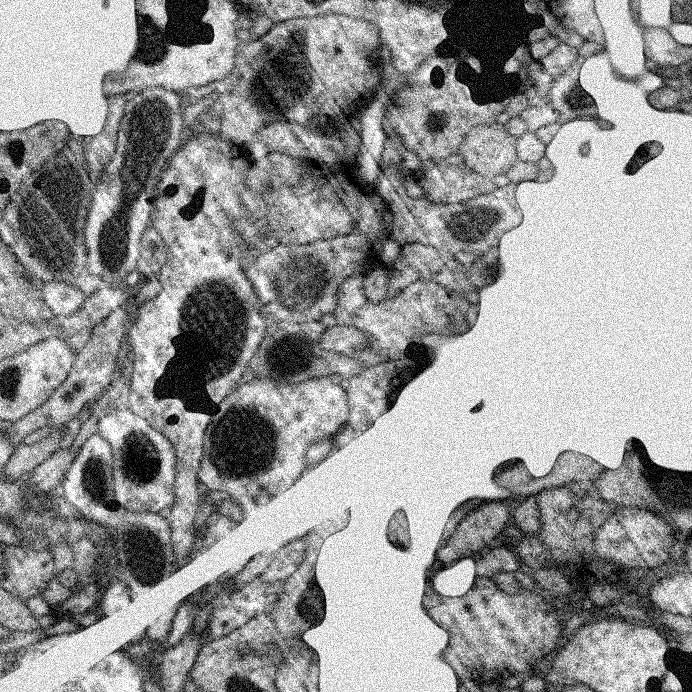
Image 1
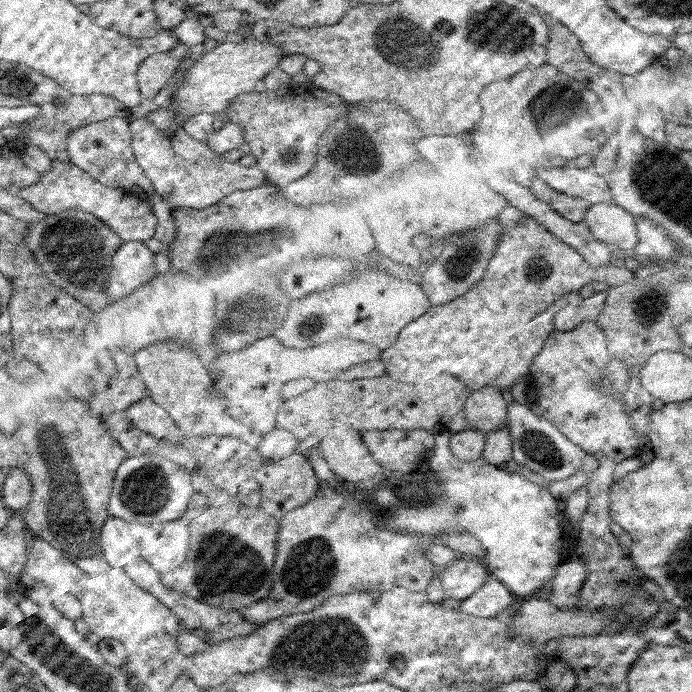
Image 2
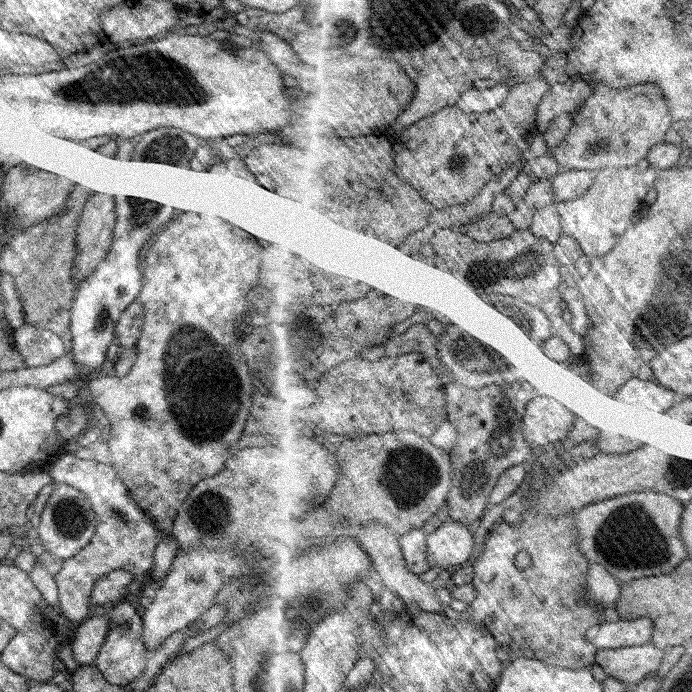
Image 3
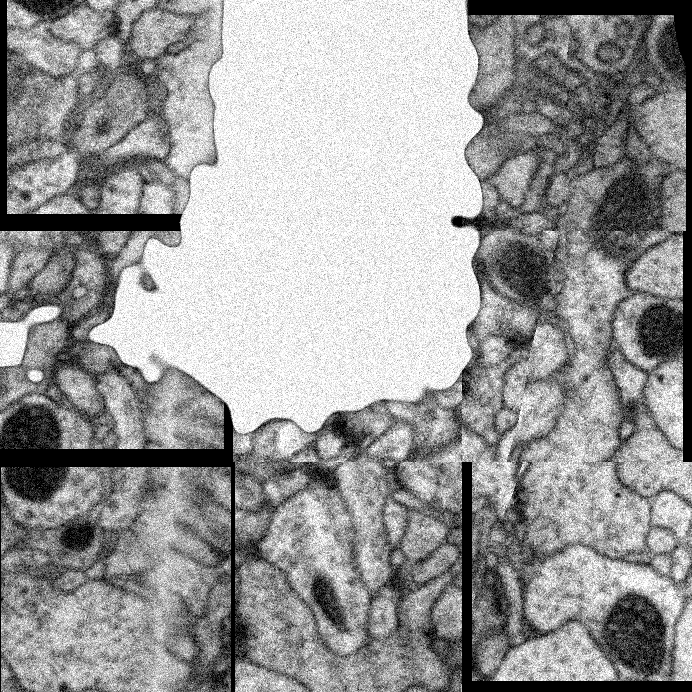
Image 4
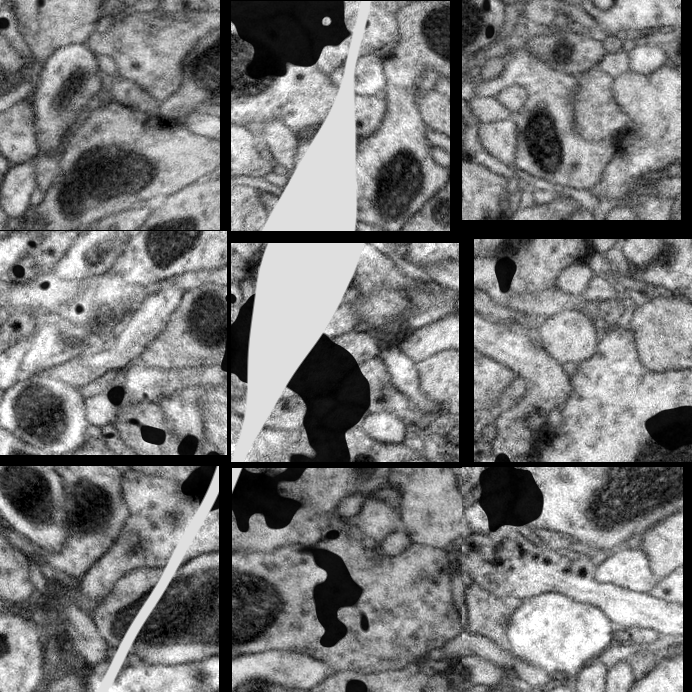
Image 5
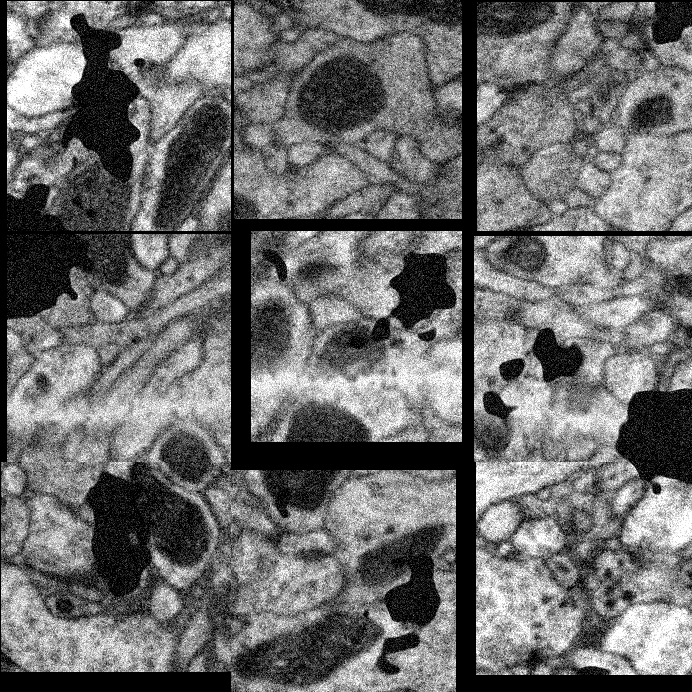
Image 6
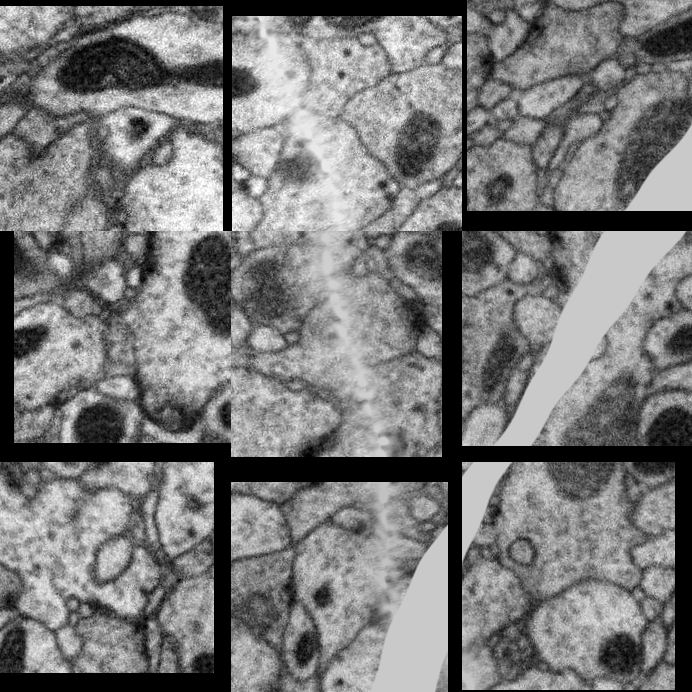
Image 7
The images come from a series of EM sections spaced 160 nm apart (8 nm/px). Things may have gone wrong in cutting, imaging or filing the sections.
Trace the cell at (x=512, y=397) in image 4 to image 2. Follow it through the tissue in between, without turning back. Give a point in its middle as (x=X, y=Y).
(x=672, y=378)

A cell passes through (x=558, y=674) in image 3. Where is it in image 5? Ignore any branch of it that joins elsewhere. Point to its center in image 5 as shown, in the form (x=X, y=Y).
(x=553, y=632)

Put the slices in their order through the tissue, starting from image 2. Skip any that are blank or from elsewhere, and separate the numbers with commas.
2, 5, 6, 1, 3, 7, 4

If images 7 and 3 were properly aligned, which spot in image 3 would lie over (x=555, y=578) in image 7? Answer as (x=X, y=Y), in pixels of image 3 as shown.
(x=513, y=642)

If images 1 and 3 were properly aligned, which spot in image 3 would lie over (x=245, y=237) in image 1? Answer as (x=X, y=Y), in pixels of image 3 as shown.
(x=234, y=313)

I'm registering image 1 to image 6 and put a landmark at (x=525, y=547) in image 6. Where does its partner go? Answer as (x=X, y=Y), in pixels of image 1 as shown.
(x=485, y=574)

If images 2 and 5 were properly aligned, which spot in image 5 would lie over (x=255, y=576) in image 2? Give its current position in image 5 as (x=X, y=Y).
(x=118, y=532)

